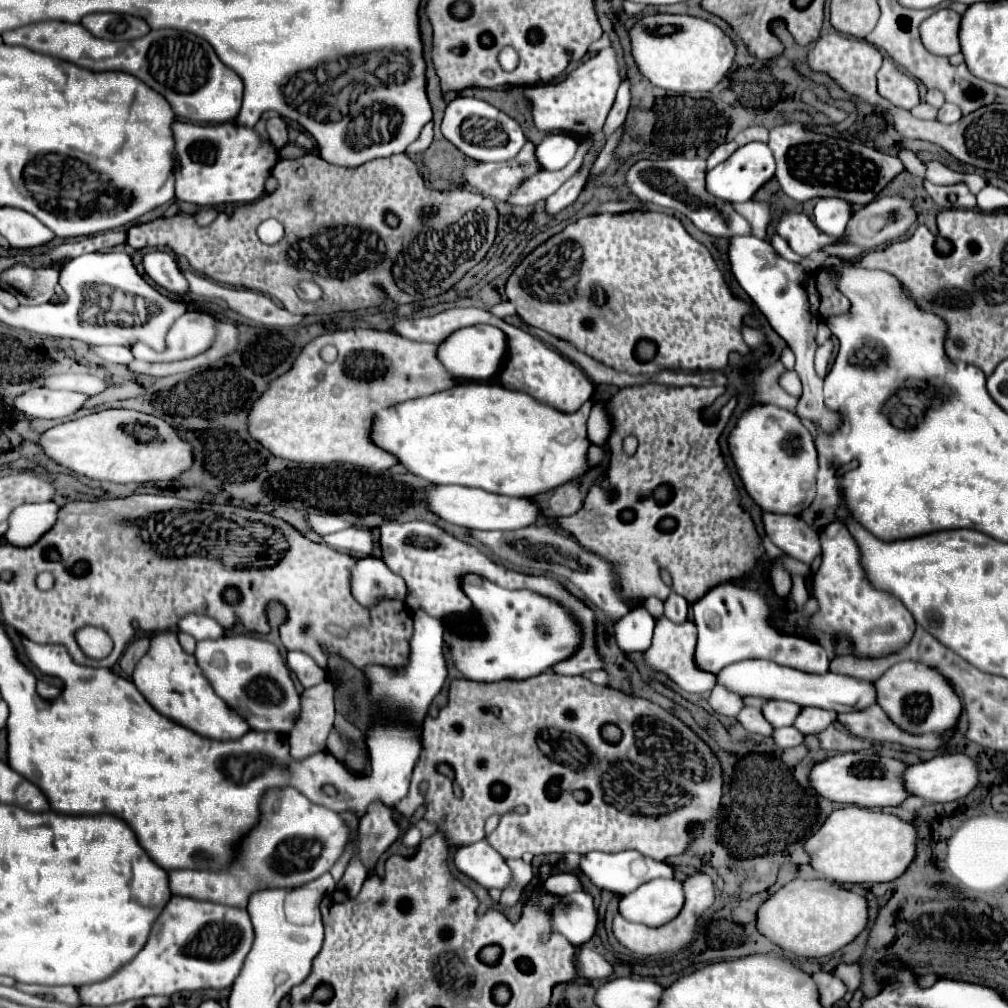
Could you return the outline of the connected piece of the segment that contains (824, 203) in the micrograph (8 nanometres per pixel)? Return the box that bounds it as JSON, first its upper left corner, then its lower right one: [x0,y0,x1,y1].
[815,198,851,238]

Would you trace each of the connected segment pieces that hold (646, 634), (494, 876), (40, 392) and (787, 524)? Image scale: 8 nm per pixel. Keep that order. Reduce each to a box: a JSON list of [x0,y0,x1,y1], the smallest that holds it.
[[615,606,655,654],[455,840,511,890],[13,388,91,418],[763,514,821,564]]

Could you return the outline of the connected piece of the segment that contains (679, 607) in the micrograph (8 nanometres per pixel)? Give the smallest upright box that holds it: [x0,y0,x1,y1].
[665,594,689,622]

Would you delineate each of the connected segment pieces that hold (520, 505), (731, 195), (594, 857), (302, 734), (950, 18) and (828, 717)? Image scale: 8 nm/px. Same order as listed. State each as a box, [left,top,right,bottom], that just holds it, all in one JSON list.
[[427,486,539,530],[707,142,775,202],[581,850,675,894],[289,682,335,760],[921,10,961,56],[795,708,837,734]]

